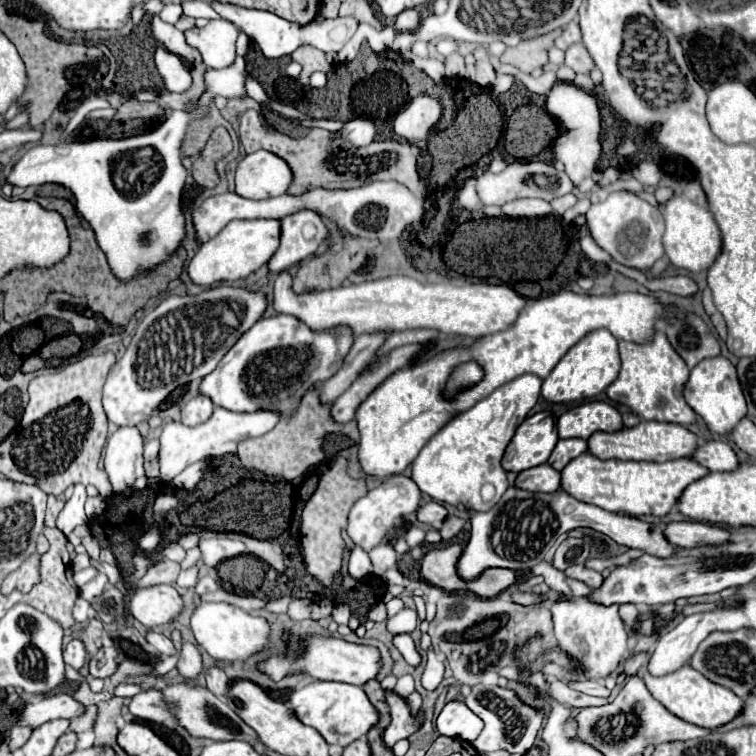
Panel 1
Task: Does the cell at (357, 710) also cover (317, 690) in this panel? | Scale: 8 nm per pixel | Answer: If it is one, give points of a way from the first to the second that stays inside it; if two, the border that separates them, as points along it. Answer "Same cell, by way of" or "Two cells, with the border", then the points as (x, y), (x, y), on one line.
Same cell, by way of (354, 698)

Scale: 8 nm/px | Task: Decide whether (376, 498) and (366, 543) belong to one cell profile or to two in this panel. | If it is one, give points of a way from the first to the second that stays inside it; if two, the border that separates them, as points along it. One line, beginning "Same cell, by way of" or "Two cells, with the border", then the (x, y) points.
Same cell, by way of (370, 534)

